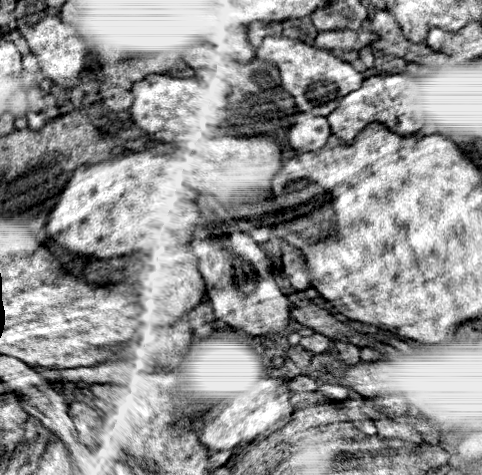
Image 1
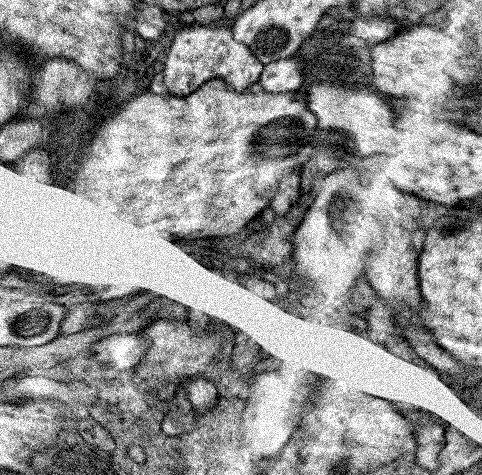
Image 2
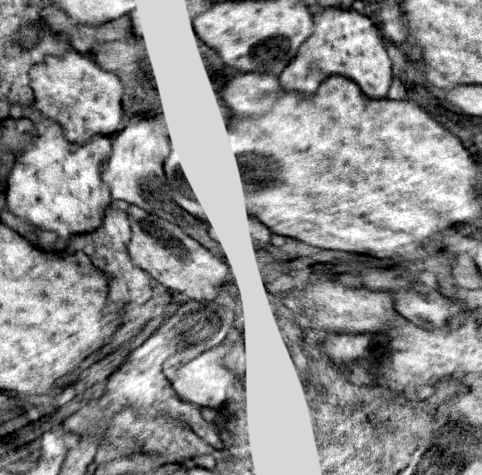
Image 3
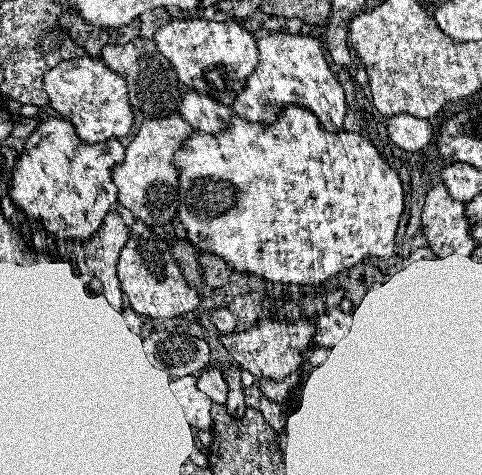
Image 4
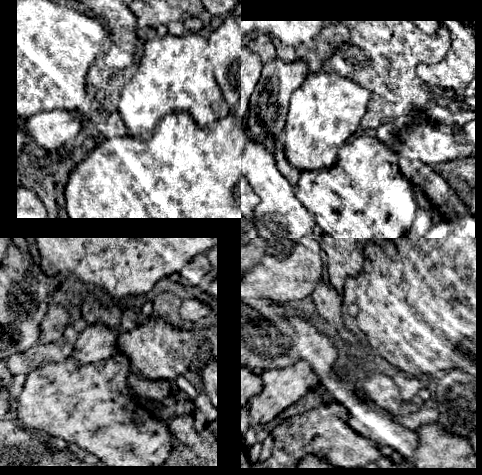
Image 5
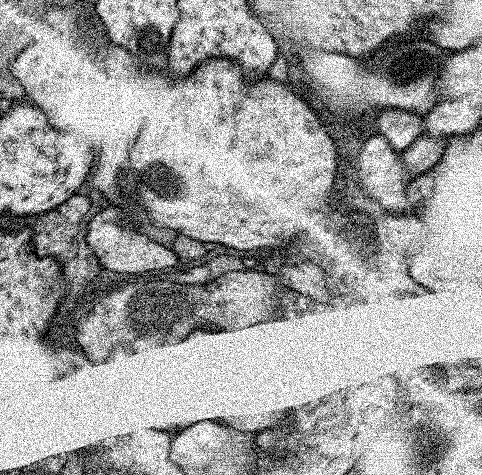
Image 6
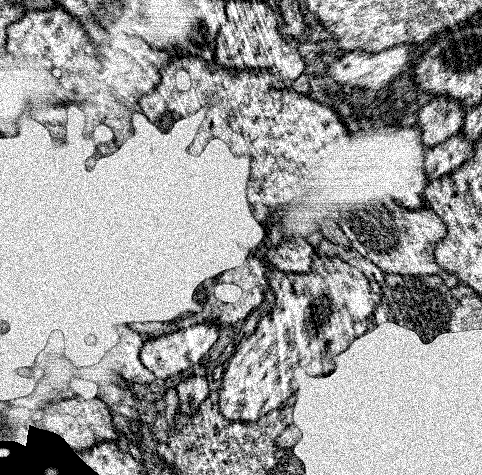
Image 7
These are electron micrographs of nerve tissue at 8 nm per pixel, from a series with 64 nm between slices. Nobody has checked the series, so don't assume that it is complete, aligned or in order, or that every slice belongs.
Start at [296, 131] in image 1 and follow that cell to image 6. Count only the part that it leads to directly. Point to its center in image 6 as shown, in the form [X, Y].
[119, 62]

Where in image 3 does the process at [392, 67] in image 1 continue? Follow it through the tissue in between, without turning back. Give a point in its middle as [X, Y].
[328, 0]

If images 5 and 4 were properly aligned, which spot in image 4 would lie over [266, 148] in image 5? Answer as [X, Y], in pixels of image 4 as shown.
[150, 111]

